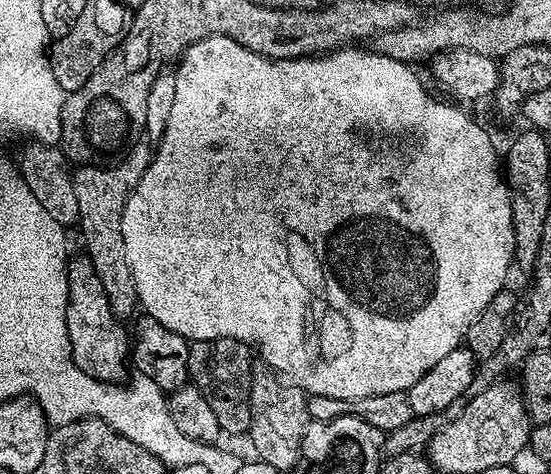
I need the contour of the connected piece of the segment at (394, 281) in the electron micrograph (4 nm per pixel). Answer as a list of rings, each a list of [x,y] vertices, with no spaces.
[[[208,36],[208,37],[207,37],[207,38],[205,38],[205,39],[204,39],[204,40],[200,40],[200,41],[199,41],[199,42],[197,42],[197,43],[196,43],[196,44],[192,44],[192,45],[191,45],[191,46],[189,46],[189,48],[188,48],[188,49],[187,49],[187,50],[185,50],[185,51],[184,51],[184,53],[182,53],[182,57],[181,57],[181,59],[180,59],[180,61],[179,61],[179,62],[178,62],[178,63],[177,63],[177,66],[176,66],[176,69],[175,69],[175,70],[174,70],[174,74],[175,74],[175,78],[176,78],[176,100],[174,100],[174,101],[173,101],[173,103],[172,103],[172,114],[171,114],[171,116],[170,116],[170,117],[169,117],[169,119],[168,119],[168,122],[167,122],[167,127],[166,127],[166,128],[164,128],[164,134],[163,134],[163,136],[162,136],[162,138],[161,138],[161,139],[159,139],[159,141],[158,141],[158,142],[157,142],[157,143],[156,143],[156,149],[158,149],[158,151],[157,151],[157,150],[156,150],[156,149],[155,149],[155,150],[154,150],[154,151],[153,151],[153,154],[152,154],[152,157],[151,157],[151,160],[150,160],[150,163],[149,163],[149,164],[148,164],[148,168],[147,168],[147,169],[146,169],[146,171],[145,171],[145,172],[144,172],[144,176],[140,176],[140,184],[136,184],[136,188],[135,188],[135,189],[134,189],[134,193],[133,193],[133,194],[130,194],[130,195],[129,195],[129,196],[128,196],[128,204],[127,204],[127,205],[126,205],[126,211],[125,211],[125,212],[124,212],[124,216],[123,216],[123,217],[122,217],[122,235],[123,235],[123,236],[124,236],[124,240],[125,240],[125,241],[126,241],[126,243],[125,243],[125,244],[124,244],[124,252],[125,252],[125,253],[126,253],[126,255],[127,255],[127,256],[128,256],[128,268],[132,268],[132,280],[133,280],[133,281],[134,281],[134,283],[135,283],[135,284],[136,284],[136,292],[137,292],[137,293],[138,293],[138,302],[139,302],[139,305],[140,305],[140,306],[141,306],[141,307],[142,307],[142,308],[143,308],[143,309],[144,309],[144,310],[145,310],[145,308],[146,308],[146,310],[145,310],[145,313],[146,313],[146,314],[147,314],[147,315],[149,315],[149,317],[151,317],[151,318],[155,318],[155,319],[156,319],[156,320],[160,320],[160,324],[164,324],[164,328],[172,328],[172,332],[176,332],[176,333],[177,333],[177,334],[179,334],[179,335],[180,335],[180,336],[184,336],[184,337],[185,337],[185,338],[187,338],[187,340],[189,340],[189,341],[190,341],[190,342],[191,342],[191,343],[193,343],[193,342],[196,342],[196,341],[206,341],[206,340],[216,340],[216,339],[217,339],[217,338],[218,338],[218,337],[231,337],[231,338],[232,338],[232,340],[238,340],[238,341],[240,341],[240,342],[242,342],[242,343],[244,343],[244,345],[246,345],[246,346],[248,346],[248,347],[249,347],[249,348],[250,348],[250,350],[251,350],[251,351],[254,351],[254,352],[256,352],[256,354],[257,354],[257,357],[258,357],[258,354],[259,354],[259,356],[260,356],[260,357],[262,357],[262,358],[263,358],[263,360],[264,360],[264,361],[266,361],[266,362],[263,362],[263,363],[265,363],[265,365],[266,365],[266,366],[267,366],[267,367],[269,367],[269,369],[271,369],[271,370],[277,370],[277,371],[278,371],[278,373],[279,373],[279,374],[284,374],[284,375],[286,375],[286,377],[287,377],[287,378],[289,378],[289,379],[290,379],[290,381],[291,381],[291,382],[295,382],[295,384],[297,384],[297,385],[298,385],[298,386],[300,386],[300,387],[303,387],[303,388],[308,388],[308,390],[309,390],[309,393],[310,393],[310,394],[315,394],[315,395],[316,395],[316,396],[332,396],[332,397],[333,397],[333,398],[335,398],[335,399],[336,399],[336,400],[352,400],[352,399],[353,399],[353,398],[363,398],[363,397],[364,397],[364,396],[376,396],[376,395],[377,395],[377,394],[383,394],[383,393],[384,393],[384,392],[409,392],[409,391],[410,391],[410,389],[411,389],[411,388],[412,388],[412,384],[416,384],[416,380],[420,380],[420,376],[424,376],[424,372],[428,372],[428,371],[429,371],[429,370],[431,370],[431,368],[432,368],[432,367],[434,367],[434,365],[435,365],[435,364],[436,364],[436,363],[438,363],[438,361],[440,361],[440,360],[444,360],[444,356],[448,356],[448,352],[452,352],[452,351],[453,351],[453,350],[457,350],[457,349],[459,349],[459,347],[461,347],[461,346],[462,346],[462,345],[463,345],[463,343],[465,343],[465,340],[466,340],[466,333],[467,333],[467,332],[468,332],[468,324],[472,324],[472,320],[476,320],[476,316],[480,316],[480,312],[484,312],[484,308],[488,308],[488,304],[489,304],[489,303],[490,303],[490,301],[491,301],[491,300],[492,300],[492,296],[496,296],[496,295],[497,295],[497,294],[498,294],[498,293],[499,293],[499,292],[500,292],[500,291],[501,291],[501,290],[503,290],[503,288],[504,288],[504,287],[505,287],[505,286],[506,286],[506,285],[507,285],[507,283],[506,283],[506,277],[508,277],[508,276],[509,276],[509,274],[510,274],[510,266],[511,266],[511,270],[512,270],[512,263],[513,263],[513,262],[514,262],[514,233],[513,233],[513,232],[512,232],[512,200],[511,200],[511,199],[510,199],[510,189],[509,189],[509,188],[508,188],[508,187],[506,187],[506,179],[505,179],[505,177],[504,177],[504,174],[503,174],[503,171],[502,171],[502,170],[501,170],[501,169],[500,169],[500,158],[499,158],[499,155],[498,155],[498,158],[497,158],[497,156],[496,156],[496,155],[494,155],[494,146],[493,146],[493,144],[492,144],[492,143],[490,143],[490,134],[489,134],[489,132],[488,132],[488,131],[486,131],[486,130],[485,130],[485,128],[484,128],[484,127],[482,127],[482,126],[481,126],[481,124],[480,124],[480,123],[478,123],[478,122],[477,122],[477,120],[476,120],[476,119],[474,119],[474,118],[469,118],[469,116],[468,116],[468,115],[466,115],[466,114],[465,114],[465,112],[464,112],[464,111],[462,111],[462,110],[465,110],[465,109],[463,109],[463,107],[462,107],[462,106],[461,106],[461,105],[458,105],[458,104],[453,104],[453,105],[454,105],[454,106],[449,106],[449,104],[448,104],[448,103],[446,103],[446,102],[437,102],[437,100],[436,100],[436,99],[434,99],[434,98],[433,98],[433,96],[432,96],[432,95],[430,95],[430,94],[429,94],[429,92],[428,92],[428,91],[426,91],[426,90],[425,90],[425,88],[424,88],[424,87],[422,87],[422,82],[421,82],[421,80],[420,80],[420,79],[418,79],[418,74],[417,74],[417,72],[416,72],[416,71],[414,71],[414,70],[417,70],[417,69],[415,69],[415,67],[414,67],[414,66],[413,66],[413,65],[410,65],[410,64],[407,64],[407,63],[404,63],[404,62],[401,62],[401,61],[400,61],[400,60],[392,60],[392,56],[384,56],[384,55],[383,55],[383,54],[375,54],[375,53],[374,53],[374,51],[373,51],[373,49],[370,49],[370,48],[339,48],[339,49],[336,49],[336,50],[331,50],[331,51],[330,51],[330,53],[328,53],[328,54],[324,54],[324,55],[321,55],[321,56],[315,56],[315,57],[313,57],[313,58],[289,58],[289,59],[288,59],[288,60],[276,60],[276,59],[275,59],[275,58],[262,58],[262,57],[261,57],[261,56],[259,56],[259,54],[257,54],[257,53],[256,53],[256,52],[248,52],[248,48],[244,48],[244,47],[243,47],[243,46],[241,46],[241,45],[240,45],[240,44],[236,44],[236,43],[235,43],[235,42],[232,42],[232,41],[231,41],[231,40],[230,40],[230,38],[229,38],[229,37],[228,37],[228,36]]]

